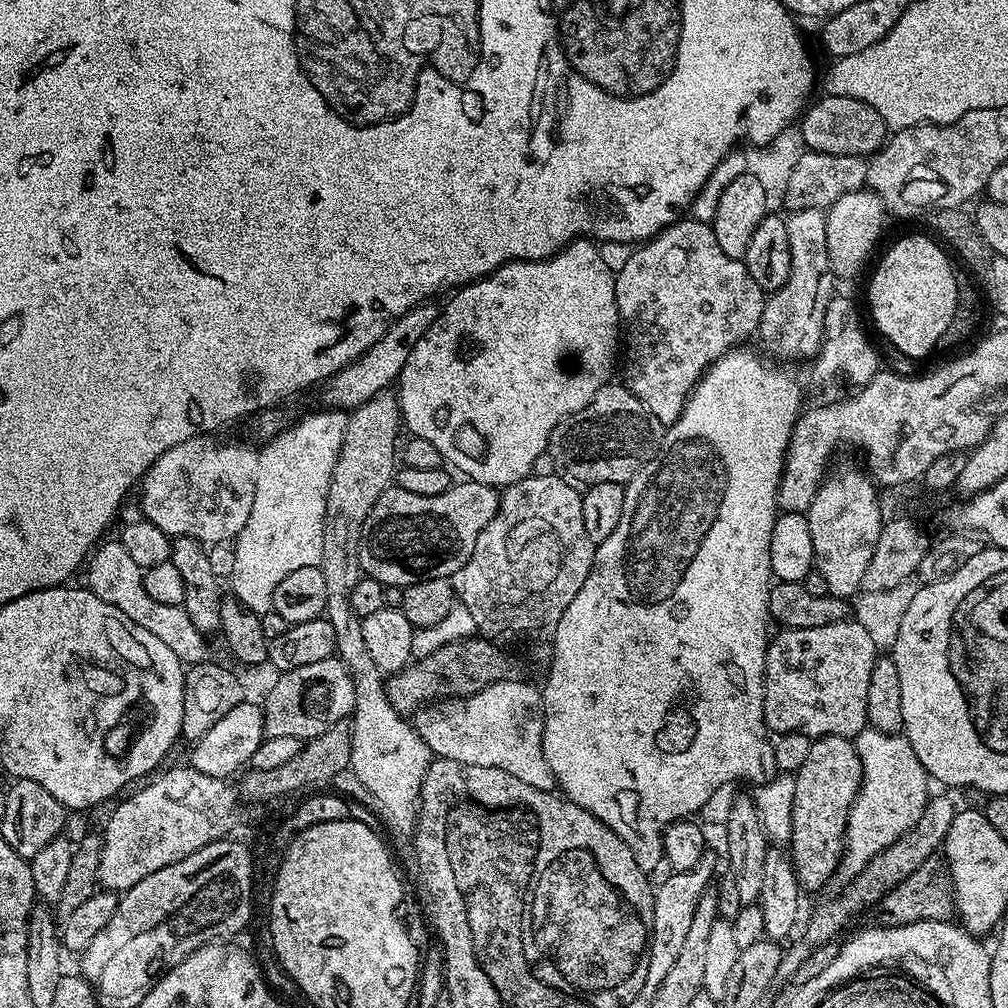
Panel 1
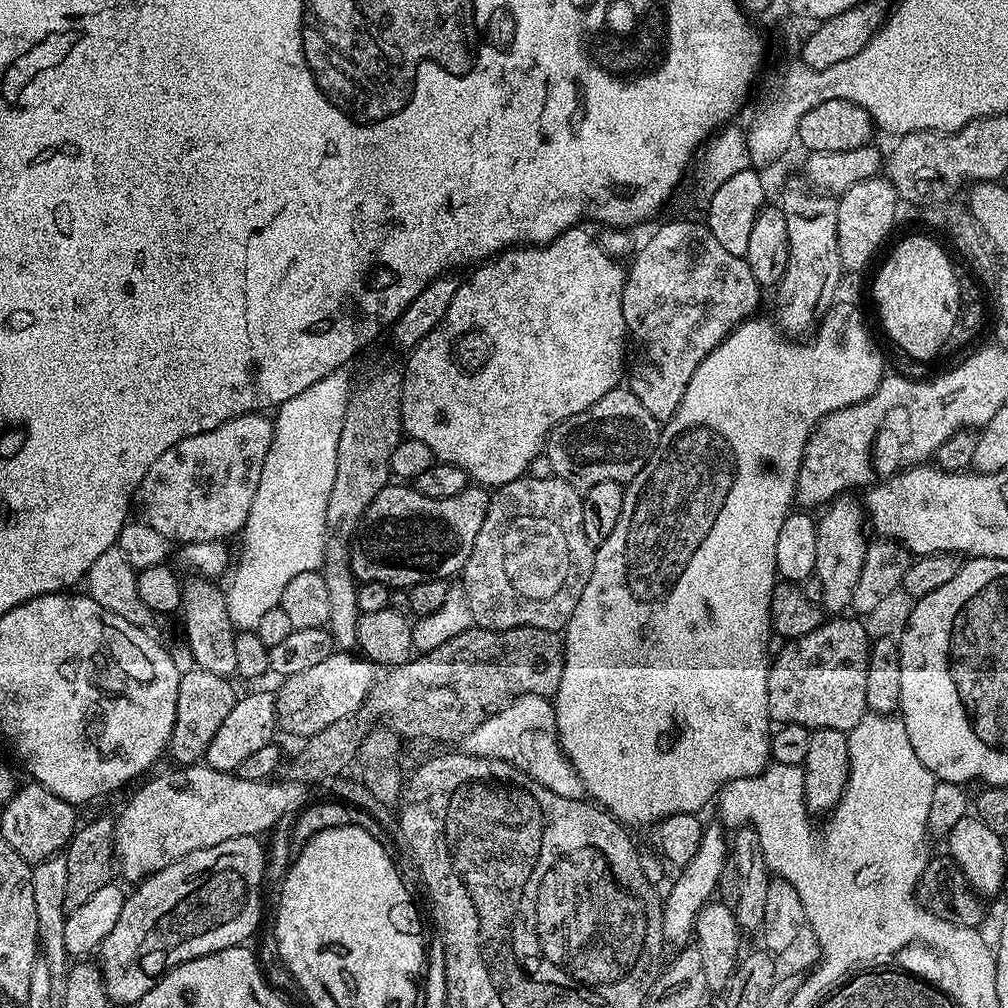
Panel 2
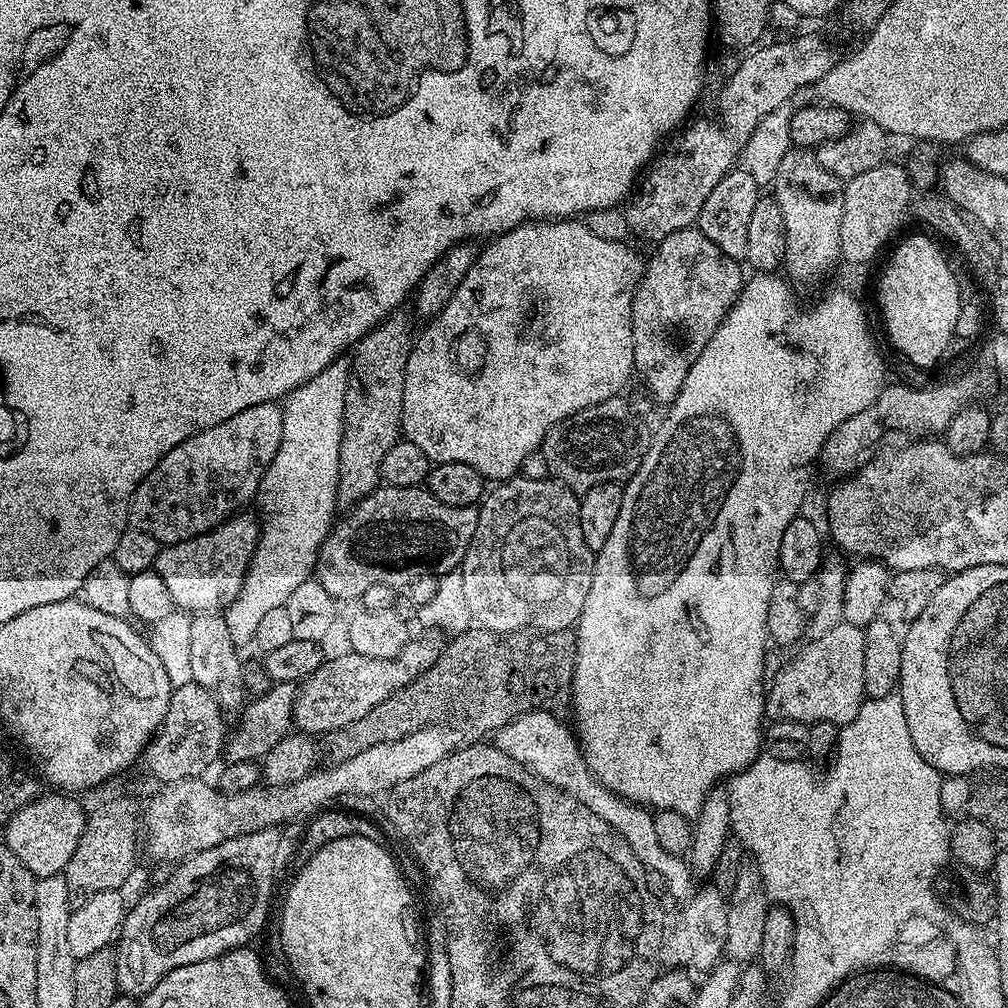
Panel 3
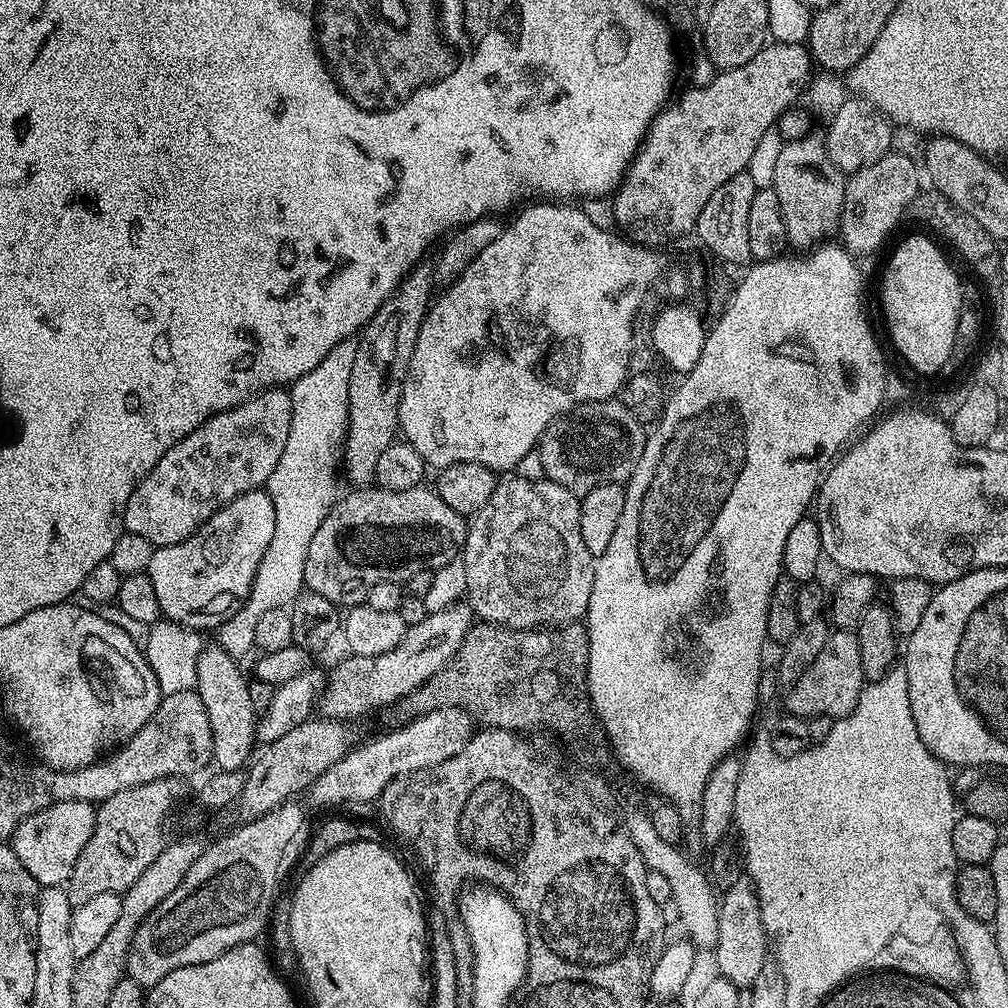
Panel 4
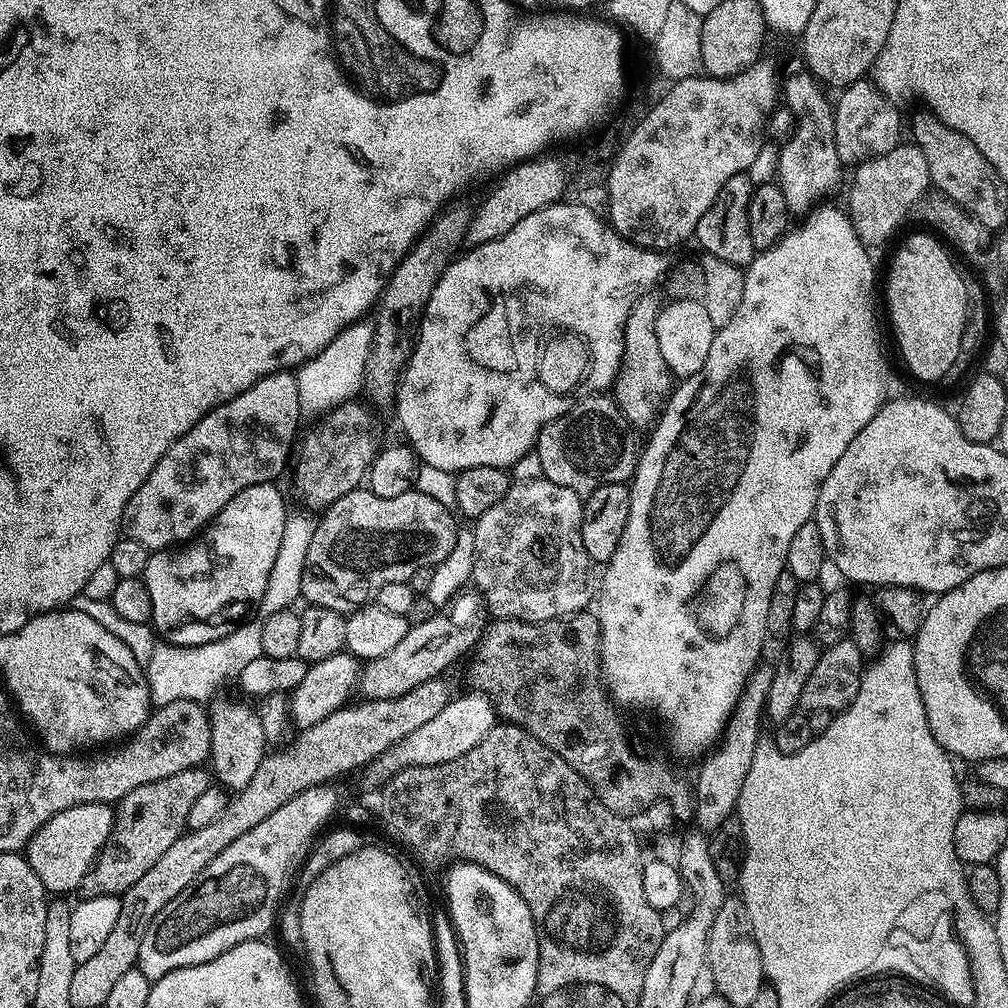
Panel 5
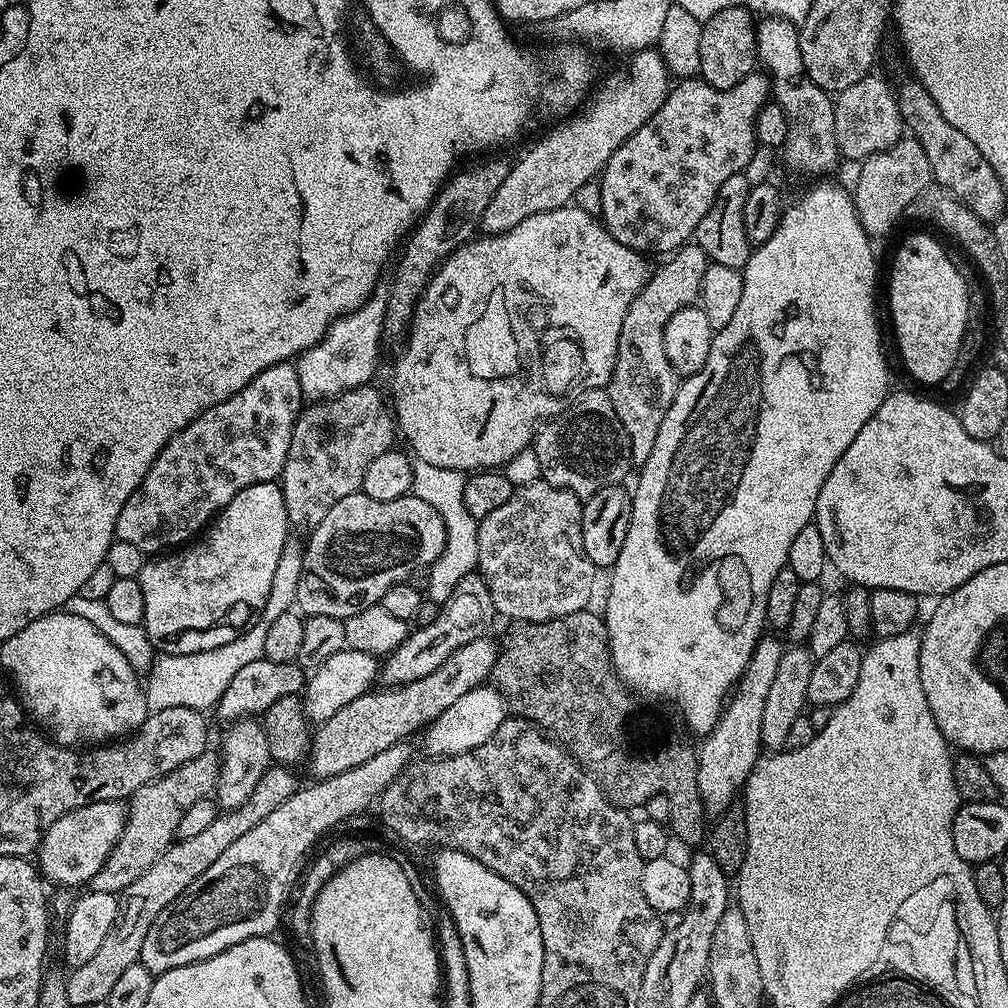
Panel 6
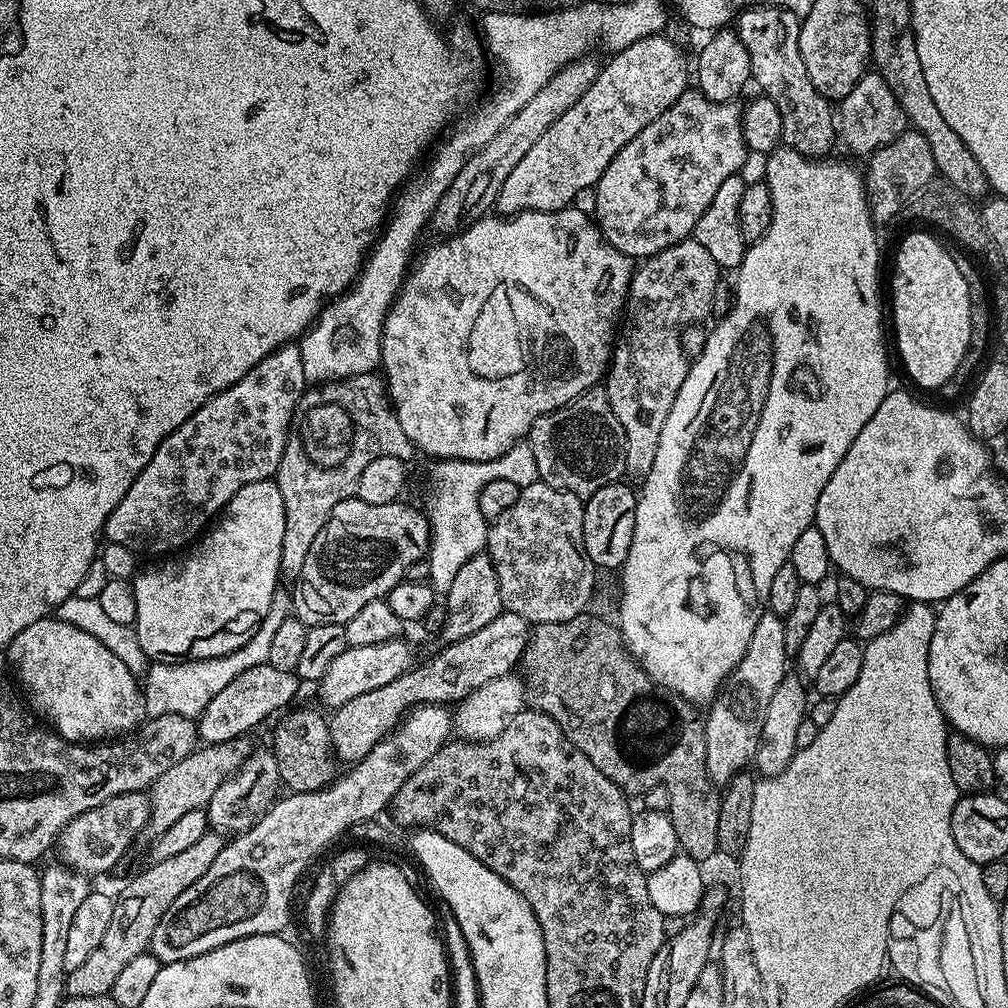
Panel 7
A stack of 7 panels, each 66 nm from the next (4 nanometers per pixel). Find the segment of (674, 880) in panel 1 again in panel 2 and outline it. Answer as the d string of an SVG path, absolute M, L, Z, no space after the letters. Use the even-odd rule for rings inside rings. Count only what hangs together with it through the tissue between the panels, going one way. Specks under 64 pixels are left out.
M709 823L702 834L702 846L698 846L694 858L685 868L679 869L675 874L676 881L668 892L668 897L663 897L662 907L662 938L669 949L679 950L689 947L696 931L696 913L701 912L704 905L717 895L719 875L725 864L730 860L730 840L719 828L719 823ZM717 824L717 825L716 825Z

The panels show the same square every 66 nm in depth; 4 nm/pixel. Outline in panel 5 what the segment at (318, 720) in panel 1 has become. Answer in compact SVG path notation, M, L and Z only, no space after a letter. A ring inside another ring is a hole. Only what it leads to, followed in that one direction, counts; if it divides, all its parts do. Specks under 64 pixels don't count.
M465 590L449 602L437 616L424 620L421 624L413 623L408 629L406 638L382 654L382 658L374 658L363 665L358 677L358 688L366 700L393 700L418 686L422 682L430 682L445 675L444 671L455 660L471 653L479 644L485 628L490 623L490 613L483 596L475 590Z

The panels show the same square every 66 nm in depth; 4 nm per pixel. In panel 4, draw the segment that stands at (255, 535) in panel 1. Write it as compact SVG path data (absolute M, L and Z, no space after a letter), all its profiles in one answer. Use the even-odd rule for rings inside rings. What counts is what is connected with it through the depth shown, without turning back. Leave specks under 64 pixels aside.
M343 340L310 370L310 374L302 374L290 386L292 397L292 417L290 418L290 438L286 438L286 450L282 450L282 458L278 458L278 466L274 466L274 474L270 474L266 491L274 502L274 538L262 562L256 571L254 586L250 590L247 600L233 616L229 616L218 629L219 647L237 658L243 658L248 651L256 648L254 642L254 626L262 619L262 614L270 610L278 610L291 605L292 601L305 591L304 571L306 570L306 554L310 551L310 542L322 526L322 518L332 508L338 499L336 492L336 468L341 467L344 438L348 434L348 399L350 398L350 374L354 370L354 354L357 341Z

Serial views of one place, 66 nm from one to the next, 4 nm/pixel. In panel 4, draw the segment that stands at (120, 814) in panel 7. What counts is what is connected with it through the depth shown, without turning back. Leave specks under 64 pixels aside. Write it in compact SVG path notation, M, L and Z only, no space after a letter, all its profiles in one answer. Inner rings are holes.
M56 800L21 820L10 838L10 846L14 854L18 854L18 862L30 870L30 878L34 878L37 885L45 888L64 886L70 878L74 862L78 862L78 854L86 850L86 842L90 842L95 825L96 808L89 801Z

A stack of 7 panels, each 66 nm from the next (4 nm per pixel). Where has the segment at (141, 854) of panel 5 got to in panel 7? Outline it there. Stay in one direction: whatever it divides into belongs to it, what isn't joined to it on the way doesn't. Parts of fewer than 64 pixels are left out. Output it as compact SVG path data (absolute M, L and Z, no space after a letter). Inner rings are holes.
M239 736L230 742L204 744L182 758L178 766L170 766L170 770L166 770L152 783L152 817L148 820L147 831L152 832L153 837L161 836L163 832L170 830L170 826L174 826L174 822L178 822L178 818L182 818L182 814L190 814L190 810L199 808L207 809L210 798L214 798L214 790L218 790L222 782L235 776L243 766L244 759L254 750L253 745L248 745L248 742L248 736Z

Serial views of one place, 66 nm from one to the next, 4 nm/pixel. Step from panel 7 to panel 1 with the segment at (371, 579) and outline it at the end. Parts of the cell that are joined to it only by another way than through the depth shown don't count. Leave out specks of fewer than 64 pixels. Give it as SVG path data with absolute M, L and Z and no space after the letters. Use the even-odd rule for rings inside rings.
M465 479L442 494L410 494L395 486L374 502L360 535L360 571L390 588L408 588L422 579L455 577L474 554L478 534L490 526L501 493L491 484Z

